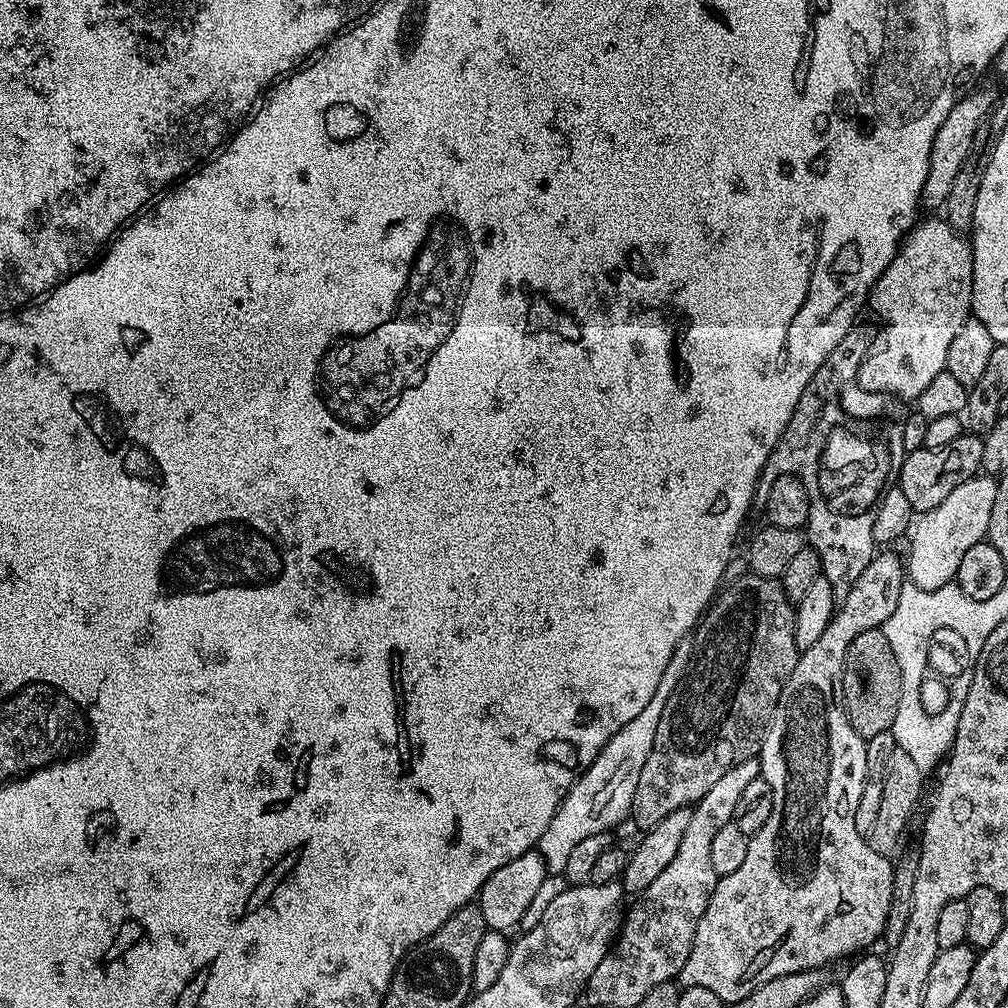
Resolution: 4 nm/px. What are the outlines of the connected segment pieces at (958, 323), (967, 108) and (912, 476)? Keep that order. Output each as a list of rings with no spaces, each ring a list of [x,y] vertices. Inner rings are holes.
[[[942,218],[921,219],[896,250],[896,256],[872,287],[870,301],[884,319],[880,333],[875,333],[872,346],[860,367],[860,386],[867,392],[882,392],[889,398],[915,401],[938,374],[946,371],[946,354],[950,342],[962,330],[962,322],[970,319],[972,310],[972,275],[974,258],[967,235],[955,232]]]
[[[984,88],[981,92],[969,91],[964,97],[956,101],[954,110],[946,114],[946,122],[938,126],[938,134],[934,134],[934,146],[930,146],[930,170],[926,170],[926,182],[922,186],[920,203],[925,209],[943,209],[946,197],[954,183],[958,170],[962,170],[962,162],[966,162],[966,154],[970,154],[970,146],[974,138],[974,130],[986,118],[986,114],[996,105],[998,96],[990,89]]]
[[[962,434],[954,438],[950,446],[923,447],[907,453],[898,464],[898,486],[909,499],[913,513],[934,510],[934,506],[938,506],[938,502],[943,502],[957,486],[962,486],[962,482],[977,475],[981,471],[983,445],[983,435]]]

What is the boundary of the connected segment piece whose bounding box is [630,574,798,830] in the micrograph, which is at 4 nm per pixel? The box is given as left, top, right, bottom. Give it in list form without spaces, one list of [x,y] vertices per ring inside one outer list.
[[[747,575],[738,577],[717,595],[695,629],[687,669],[670,694],[662,710],[662,718],[658,718],[658,734],[654,734],[650,758],[646,758],[642,774],[638,774],[638,790],[634,790],[630,816],[636,819],[640,830],[658,826],[658,822],[662,822],[666,814],[674,814],[674,810],[692,808],[706,794],[706,790],[710,790],[710,786],[714,786],[714,782],[730,770],[730,766],[760,755],[778,698],[796,665],[796,610],[779,579]]]

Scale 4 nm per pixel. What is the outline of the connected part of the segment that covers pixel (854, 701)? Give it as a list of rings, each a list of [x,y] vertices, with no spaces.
[[[866,630],[866,634],[858,634],[858,638],[850,642],[846,650],[844,673],[840,677],[844,691],[844,709],[848,712],[850,726],[854,726],[854,730],[858,730],[858,734],[865,738],[889,731],[894,722],[894,714],[898,714],[898,698],[902,698],[902,670],[898,670],[898,658],[894,658],[894,649],[890,642],[886,642],[883,630]]]

